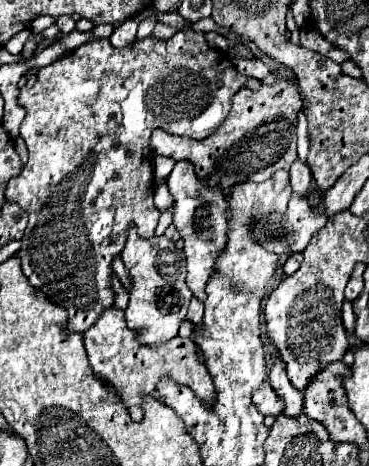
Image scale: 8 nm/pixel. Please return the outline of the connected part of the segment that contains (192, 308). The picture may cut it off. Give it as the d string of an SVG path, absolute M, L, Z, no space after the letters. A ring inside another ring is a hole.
M193 298L191 304L189 304L189 312L187 312L187 320L193 324L193 330L197 332L197 328L201 326L201 320L203 320L203 304Z

